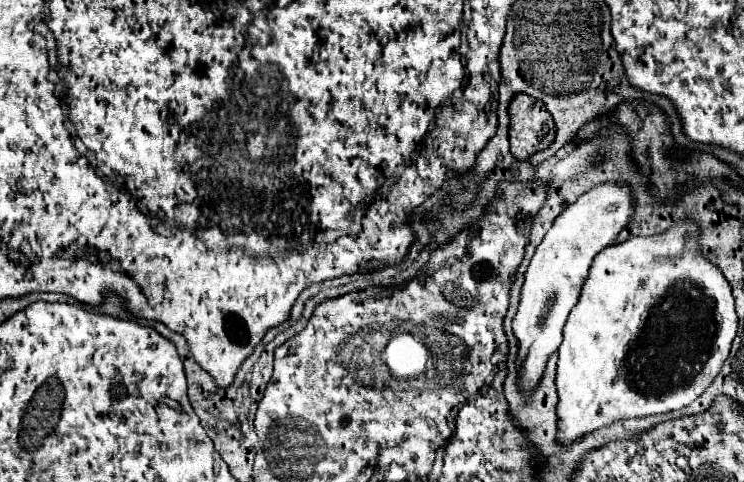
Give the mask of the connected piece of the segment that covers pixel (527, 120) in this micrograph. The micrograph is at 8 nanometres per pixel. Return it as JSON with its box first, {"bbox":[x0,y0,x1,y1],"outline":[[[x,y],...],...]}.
{"bbox":[509,93,555,161],"outline":[[[519,93],[509,105],[509,119],[511,153],[519,161],[527,161],[533,153],[549,147],[555,139],[555,123],[543,101]]]}

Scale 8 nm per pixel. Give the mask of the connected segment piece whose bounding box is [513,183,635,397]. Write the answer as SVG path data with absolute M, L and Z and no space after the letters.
M627 183L597 185L591 191L583 193L575 203L571 203L563 209L563 213L553 221L551 229L547 231L547 235L543 237L543 241L535 249L535 255L531 257L531 263L525 271L525 281L523 281L523 287L521 287L519 307L517 307L517 313L513 317L513 335L519 341L519 353L517 353L519 381L517 381L517 385L519 385L519 391L521 391L523 397L529 397L533 393L533 389L539 385L539 381L545 373L547 359L561 345L563 325L565 325L573 305L577 305L577 297L581 295L581 285L585 283L585 277L589 275L589 265L593 265L593 257L601 249L613 245L613 241L617 239L621 229L627 227L627 223L631 221L633 213L635 213L635 197L633 197L631 185L627 185Z

